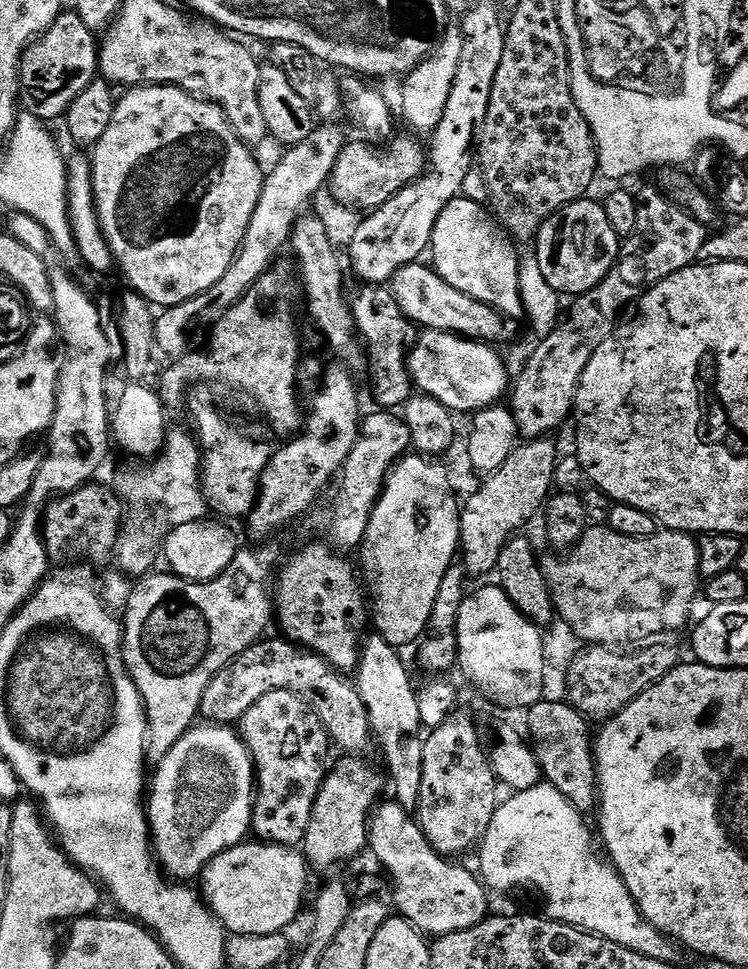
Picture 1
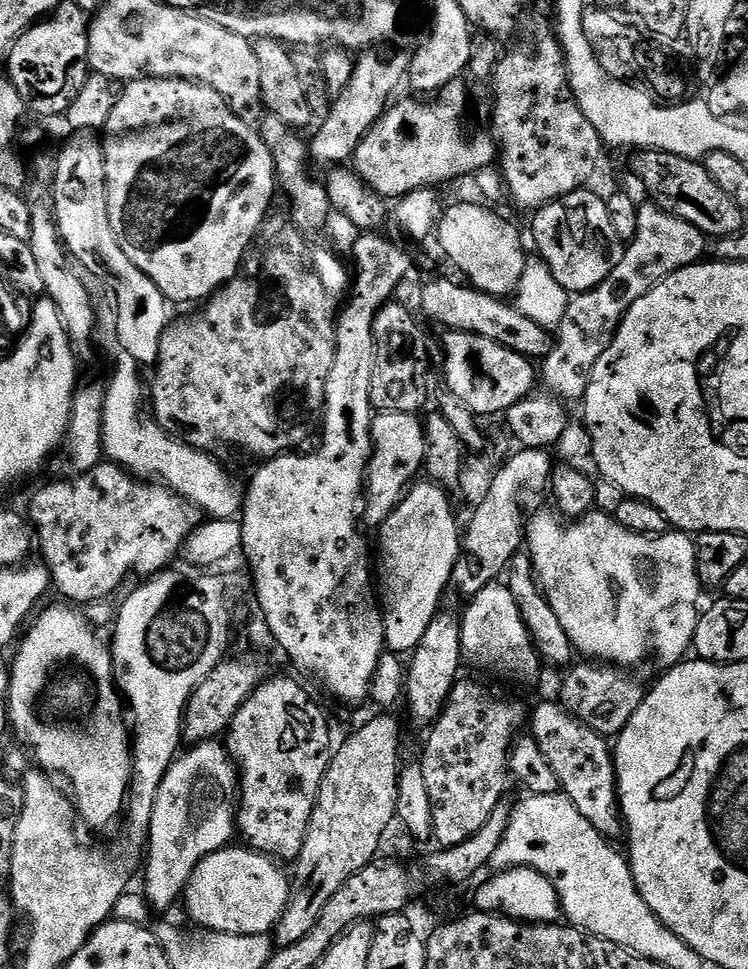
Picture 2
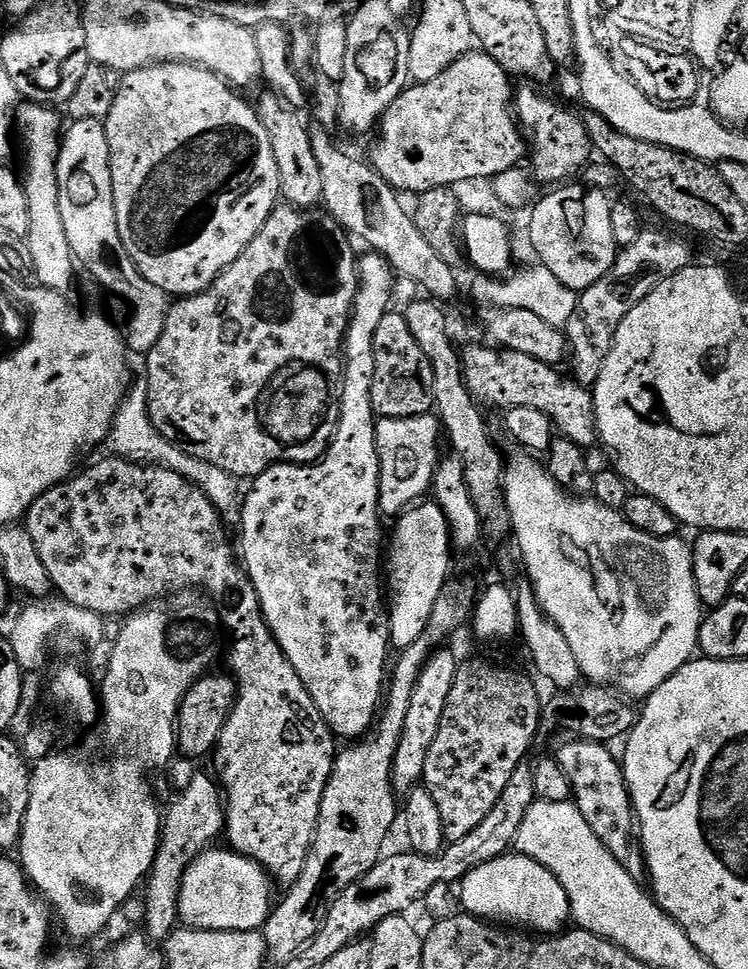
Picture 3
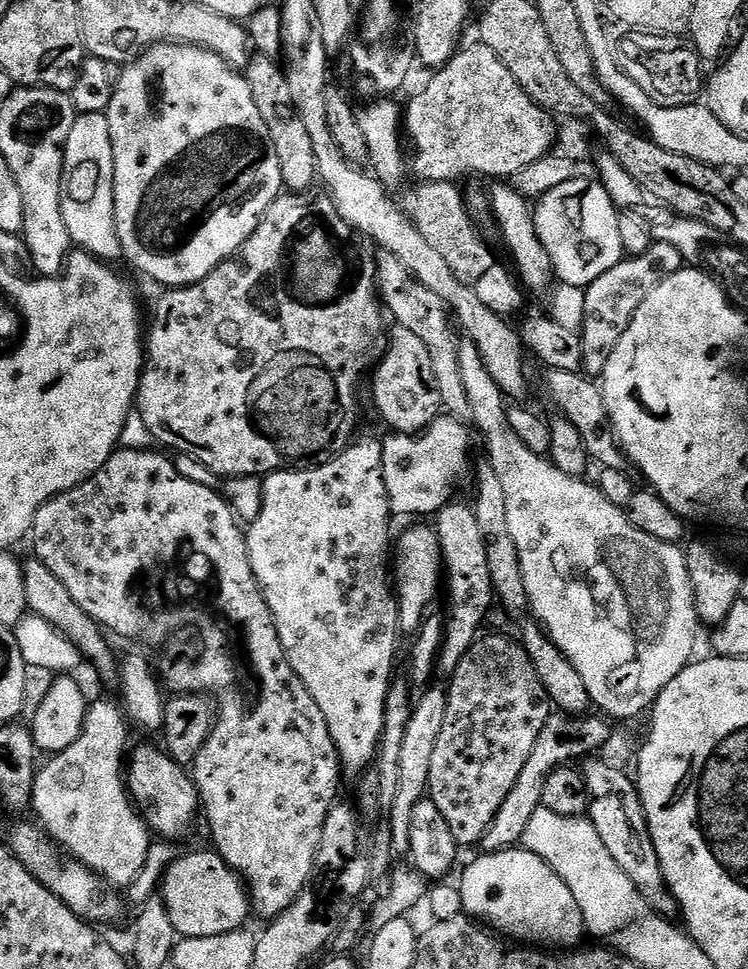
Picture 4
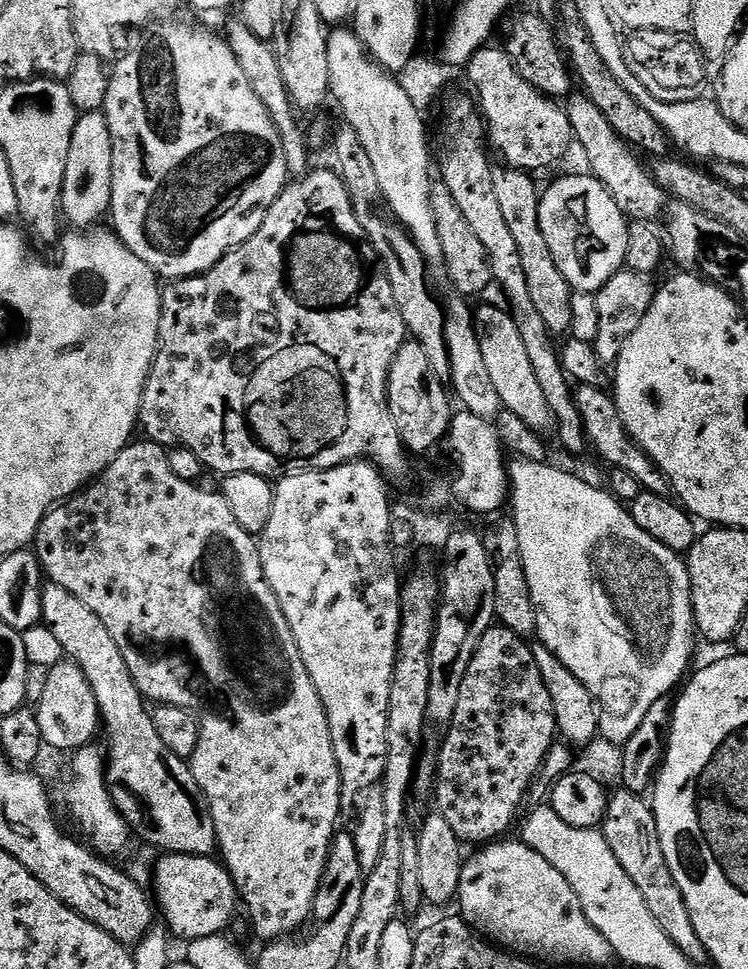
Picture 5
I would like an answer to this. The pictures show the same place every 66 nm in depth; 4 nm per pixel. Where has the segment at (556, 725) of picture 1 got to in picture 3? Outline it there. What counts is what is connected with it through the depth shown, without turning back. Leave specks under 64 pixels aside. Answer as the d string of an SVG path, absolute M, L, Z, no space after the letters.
M572 738L569 741L569 744L562 745L554 753L554 759L572 784L572 797L576 809L580 811L582 818L586 818L590 830L594 830L594 834L598 834L598 842L602 842L602 846L606 846L606 850L610 850L610 854L614 854L614 858L618 858L622 870L626 870L626 874L630 874L630 878L643 881L648 876L648 864L644 860L644 847L640 841L640 826L636 819L636 811L632 805L628 783L624 777L624 770L617 753L615 756L608 749L611 747L599 740Z

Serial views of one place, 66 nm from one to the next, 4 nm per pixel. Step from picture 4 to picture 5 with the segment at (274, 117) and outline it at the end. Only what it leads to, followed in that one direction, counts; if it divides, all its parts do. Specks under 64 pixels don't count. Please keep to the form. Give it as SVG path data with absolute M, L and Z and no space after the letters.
M233 18L229 22L226 39L230 50L234 50L234 58L238 58L238 66L242 66L242 74L246 74L250 86L254 86L254 94L258 94L258 98L262 98L262 106L266 106L266 110L282 138L282 150L286 154L289 177L299 178L305 175L310 168L308 165L308 140L304 137L303 126L296 121L298 109L292 103L290 94L286 90L286 81L282 79L282 70L278 66L278 58L271 43L258 38L258 34L252 33L250 26L246 26L239 18Z

